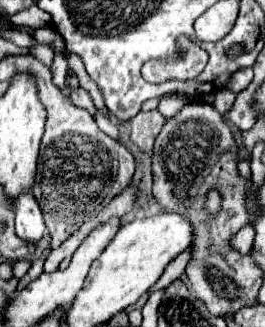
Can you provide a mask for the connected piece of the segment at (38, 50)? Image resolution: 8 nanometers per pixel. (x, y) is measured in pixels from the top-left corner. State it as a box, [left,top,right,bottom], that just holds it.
[30,35,54,67]

